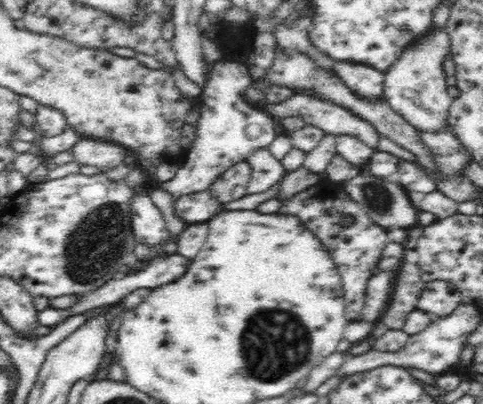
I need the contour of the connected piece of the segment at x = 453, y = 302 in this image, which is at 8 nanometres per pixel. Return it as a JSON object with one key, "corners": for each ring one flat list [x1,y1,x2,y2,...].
{"corners":[[431,280,431,282,425,283,417,309,431,314,433,317,443,317,451,314,461,303,462,294,453,283]]}

